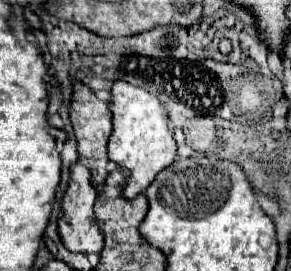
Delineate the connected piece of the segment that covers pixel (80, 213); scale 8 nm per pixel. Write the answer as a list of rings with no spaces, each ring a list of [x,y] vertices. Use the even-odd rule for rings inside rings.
[[[72,164],[68,188],[62,196],[62,208],[60,208],[60,216],[58,216],[60,240],[72,252],[82,252],[82,254],[100,252],[104,246],[104,236],[100,234],[100,228],[96,226],[96,218],[94,218],[94,210],[92,210],[94,202],[96,202],[96,190],[90,184],[90,170],[82,164]]]

